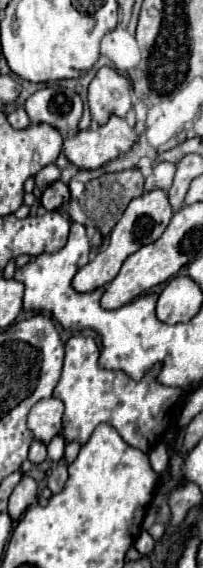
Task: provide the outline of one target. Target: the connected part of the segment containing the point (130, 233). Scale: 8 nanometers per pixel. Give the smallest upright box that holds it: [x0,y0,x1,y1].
[72,189,174,293]

